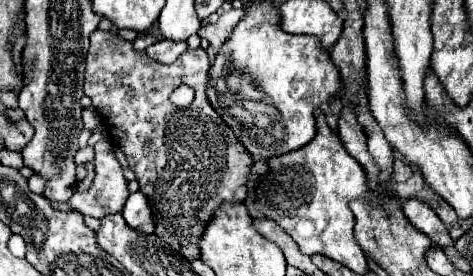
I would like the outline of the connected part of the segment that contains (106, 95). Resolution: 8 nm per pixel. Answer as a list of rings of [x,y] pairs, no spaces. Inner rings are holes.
[[[95,30],[91,34],[91,48],[85,70],[85,96],[93,100],[93,108],[99,112],[103,124],[107,126],[109,138],[113,138],[113,144],[125,152],[129,168],[137,174],[141,192],[149,198],[153,208],[153,218],[157,222],[155,234],[187,260],[199,258],[199,240],[207,222],[211,220],[213,210],[219,208],[223,200],[243,202],[247,198],[249,190],[245,184],[253,166],[251,154],[205,100],[209,66],[207,52],[201,48],[185,50],[173,64],[159,64],[157,60],[149,58],[145,50],[135,50],[133,44],[121,36]],[[181,84],[195,88],[195,100],[187,108],[177,108],[169,100],[169,94]]]

